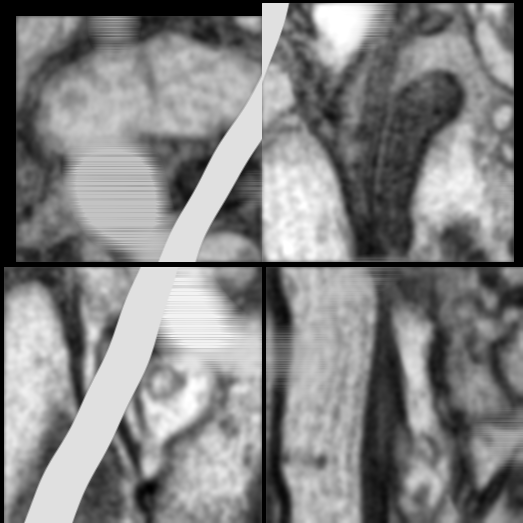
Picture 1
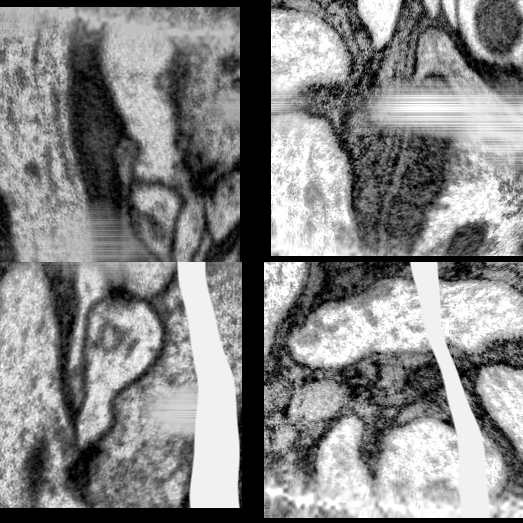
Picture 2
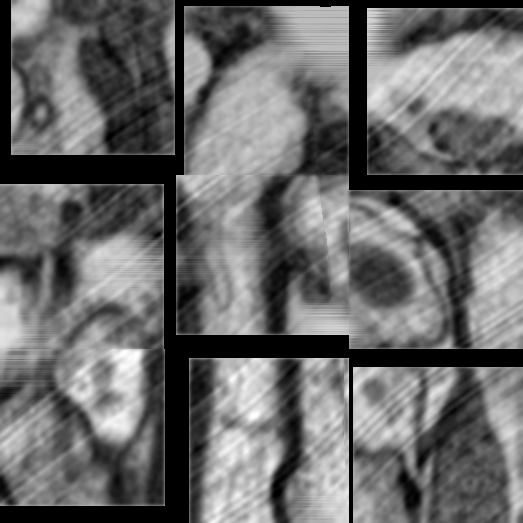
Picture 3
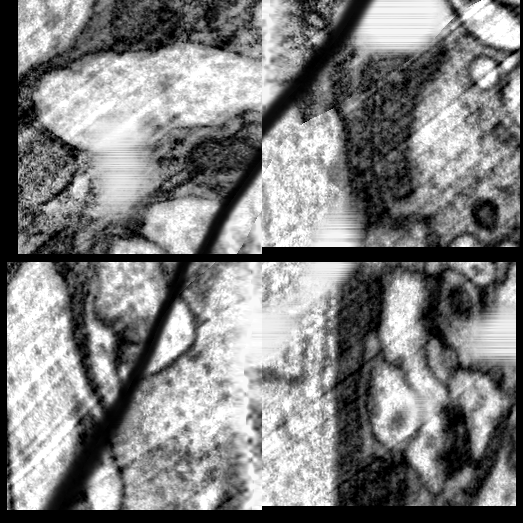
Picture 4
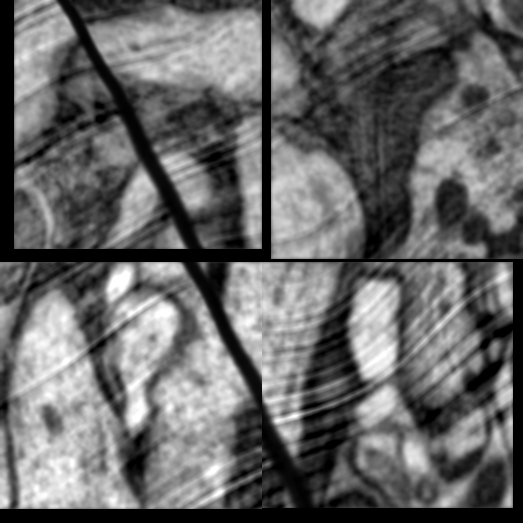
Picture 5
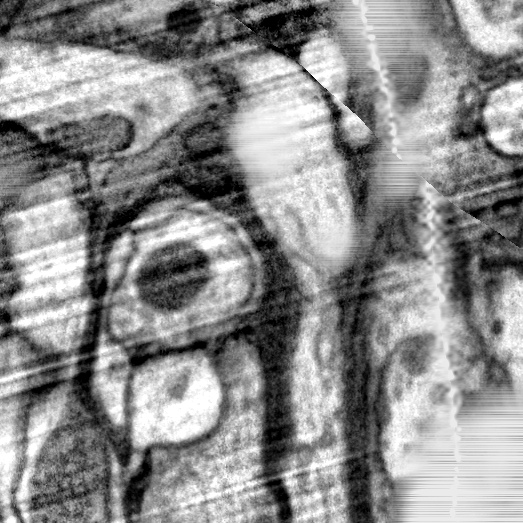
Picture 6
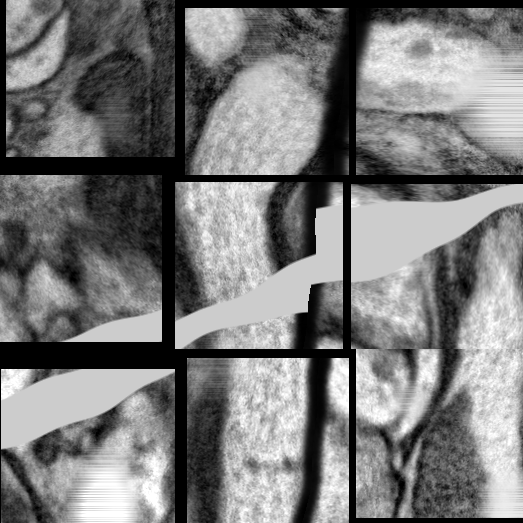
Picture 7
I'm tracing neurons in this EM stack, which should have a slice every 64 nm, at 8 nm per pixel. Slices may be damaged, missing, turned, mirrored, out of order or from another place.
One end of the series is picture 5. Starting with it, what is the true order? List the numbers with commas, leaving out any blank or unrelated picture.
5, 2, 1, 4, 7, 3, 6

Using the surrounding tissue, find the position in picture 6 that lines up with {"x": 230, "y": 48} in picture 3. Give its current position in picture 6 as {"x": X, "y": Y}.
{"x": 281, "y": 38}

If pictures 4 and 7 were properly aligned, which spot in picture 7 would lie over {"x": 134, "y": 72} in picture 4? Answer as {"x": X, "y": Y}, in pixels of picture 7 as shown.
{"x": 379, "y": 42}

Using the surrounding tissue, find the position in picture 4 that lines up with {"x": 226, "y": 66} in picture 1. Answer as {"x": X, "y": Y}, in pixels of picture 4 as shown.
{"x": 249, "y": 66}

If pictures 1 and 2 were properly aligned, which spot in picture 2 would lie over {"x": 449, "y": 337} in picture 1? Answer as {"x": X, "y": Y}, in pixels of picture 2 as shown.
{"x": 198, "y": 58}

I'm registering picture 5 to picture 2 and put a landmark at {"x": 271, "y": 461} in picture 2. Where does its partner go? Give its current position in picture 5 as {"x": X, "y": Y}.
{"x": 78, "y": 211}

